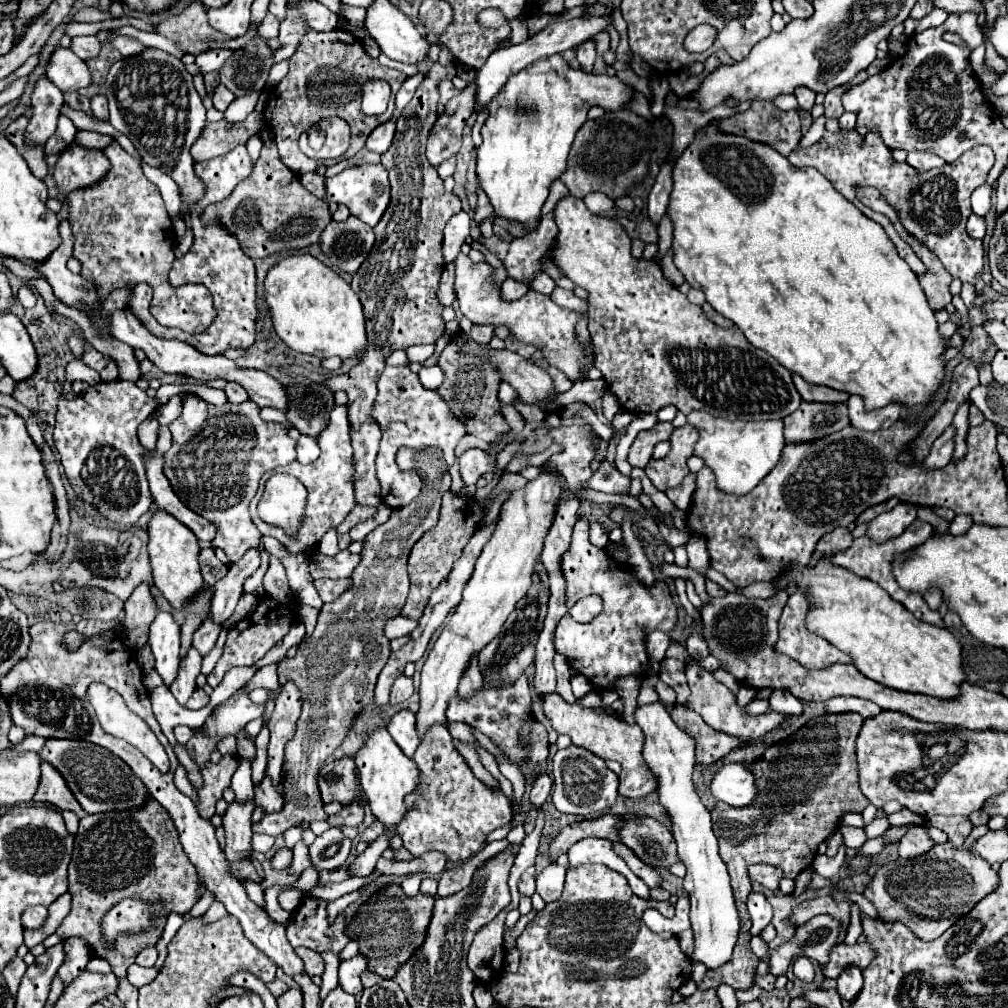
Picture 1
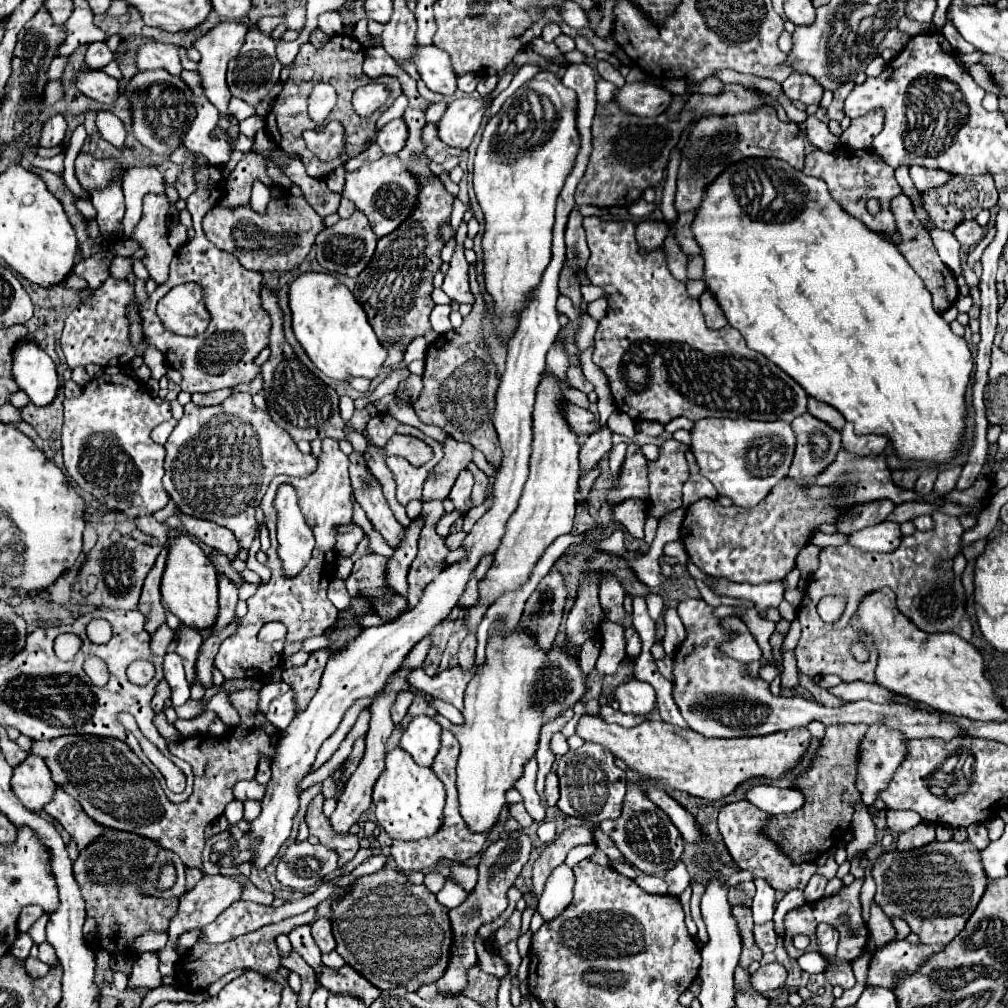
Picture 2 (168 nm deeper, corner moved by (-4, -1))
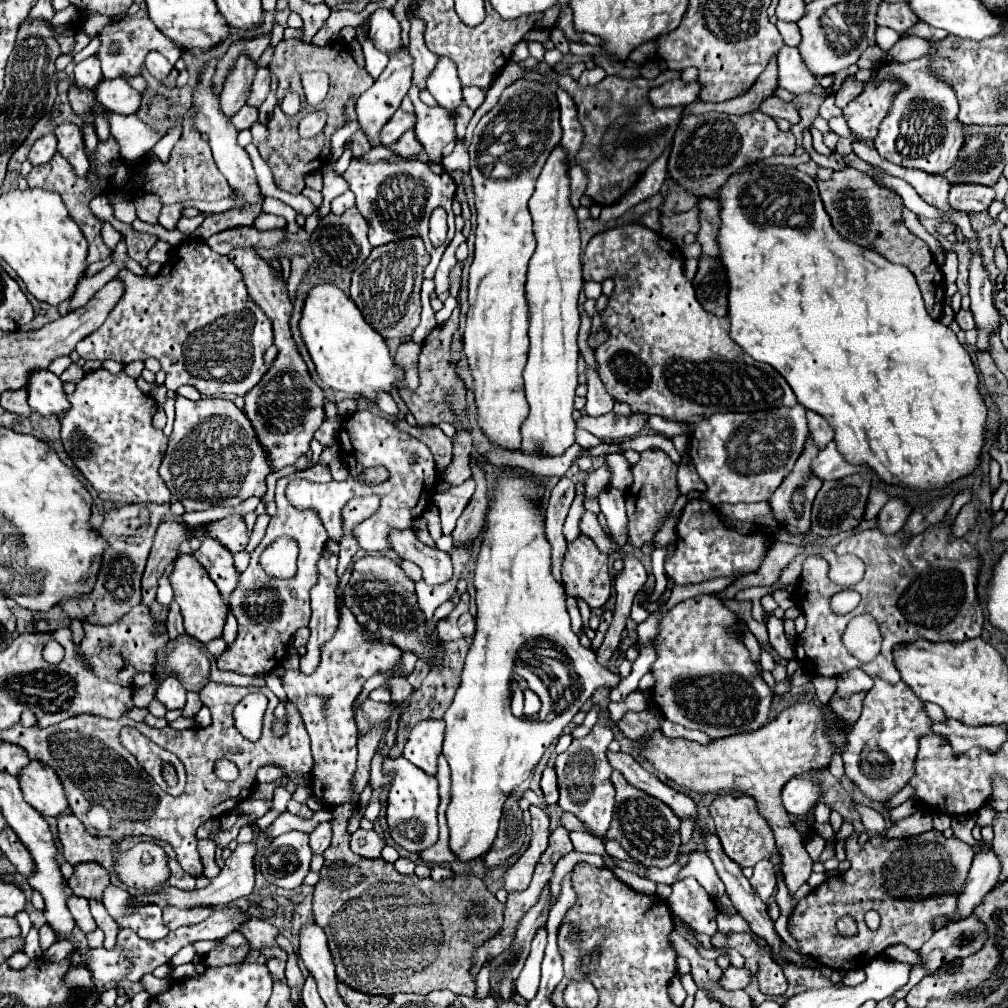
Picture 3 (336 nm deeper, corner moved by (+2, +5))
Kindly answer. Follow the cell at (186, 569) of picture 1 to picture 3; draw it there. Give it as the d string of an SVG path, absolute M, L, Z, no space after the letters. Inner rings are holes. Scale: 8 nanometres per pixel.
M179 556L175 560L175 570L171 572L171 586L175 592L175 602L179 604L185 618L185 632L201 644L221 638L227 620L227 604L221 600L221 594L215 588L213 580L207 576L207 570L203 570L203 566L195 558Z

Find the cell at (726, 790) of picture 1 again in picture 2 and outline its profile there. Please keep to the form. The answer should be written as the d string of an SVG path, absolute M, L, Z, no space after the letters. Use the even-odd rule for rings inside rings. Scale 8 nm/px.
M769 784L751 786L745 792L745 800L751 802L753 806L757 806L759 810L765 810L767 814L773 814L773 816L793 812L803 806L801 792L789 790L789 788L777 788L777 786L769 786Z

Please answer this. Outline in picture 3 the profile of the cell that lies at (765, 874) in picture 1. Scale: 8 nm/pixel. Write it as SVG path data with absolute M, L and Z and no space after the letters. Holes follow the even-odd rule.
M721 794L717 796L711 806L709 814L715 820L717 836L721 840L721 846L725 854L737 862L741 868L755 866L759 860L767 860L771 854L775 854L775 838L767 822L763 822L763 816L757 810L757 804L747 794Z

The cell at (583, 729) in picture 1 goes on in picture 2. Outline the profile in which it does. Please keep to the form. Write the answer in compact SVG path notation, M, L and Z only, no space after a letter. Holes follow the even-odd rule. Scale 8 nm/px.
M589 714L579 718L575 732L585 742L601 744L615 758L621 758L627 768L651 784L663 784L707 800L719 800L731 794L751 776L783 776L803 756L811 738L807 728L767 734L761 738L707 738L691 728L679 728L663 720L649 720L633 728L623 728L619 724L607 724L599 716Z

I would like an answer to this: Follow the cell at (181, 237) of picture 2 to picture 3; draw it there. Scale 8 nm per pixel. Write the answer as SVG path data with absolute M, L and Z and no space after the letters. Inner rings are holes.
M171 204L171 206L163 206L161 212L159 212L159 224L167 230L173 230L177 220L181 218L181 212L183 212L183 204Z

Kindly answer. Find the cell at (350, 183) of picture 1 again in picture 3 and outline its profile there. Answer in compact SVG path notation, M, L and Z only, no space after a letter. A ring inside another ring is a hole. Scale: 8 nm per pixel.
M351 160L343 178L349 182L355 198L357 210L369 222L369 242L373 248L405 240L405 238L421 238L425 242L427 252L431 254L429 268L423 272L425 278L431 278L437 270L437 264L445 252L445 244L441 248L433 248L429 242L429 216L435 208L445 208L449 214L449 234L453 234L453 212L451 202L455 198L455 180L443 168L443 164L423 164L423 162L405 162L405 164L387 164L383 160L375 164L367 164L363 160Z

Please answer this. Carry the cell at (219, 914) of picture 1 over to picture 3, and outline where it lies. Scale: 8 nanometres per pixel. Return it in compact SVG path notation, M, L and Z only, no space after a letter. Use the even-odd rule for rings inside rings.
M147 974L147 976L143 978L141 986L143 986L151 996L157 996L159 992L165 992L165 990L171 986L171 982L169 982L169 980L159 980L159 978L155 978L153 974Z

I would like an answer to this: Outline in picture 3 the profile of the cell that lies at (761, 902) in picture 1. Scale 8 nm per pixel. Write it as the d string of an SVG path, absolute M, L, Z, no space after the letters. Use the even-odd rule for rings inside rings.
M761 860L759 864L755 864L755 874L751 876L751 886L755 888L755 892L761 896L763 902L767 902L773 892L775 892L775 870L773 864L769 860Z

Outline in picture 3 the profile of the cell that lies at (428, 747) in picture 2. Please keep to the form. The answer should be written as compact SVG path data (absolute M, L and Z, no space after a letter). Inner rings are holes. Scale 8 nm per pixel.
M423 720L411 730L403 756L411 764L419 766L423 772L435 776L443 738L445 738L445 722L443 720Z

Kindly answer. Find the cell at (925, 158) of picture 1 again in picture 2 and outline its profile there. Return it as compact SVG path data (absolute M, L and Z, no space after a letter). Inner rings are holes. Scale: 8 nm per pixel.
M911 166L911 180L917 190L929 190L945 184L949 174L945 170L933 170L923 166Z

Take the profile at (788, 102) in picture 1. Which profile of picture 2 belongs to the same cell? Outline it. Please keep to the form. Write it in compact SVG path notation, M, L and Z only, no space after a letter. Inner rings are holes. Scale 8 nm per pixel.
M807 116L805 128L807 128L807 138L821 150L835 150L841 144L839 138L829 132L827 124L817 120L815 116Z

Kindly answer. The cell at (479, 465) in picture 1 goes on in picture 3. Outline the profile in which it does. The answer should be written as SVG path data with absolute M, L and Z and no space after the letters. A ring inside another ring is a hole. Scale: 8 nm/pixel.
M469 478L459 486L449 488L447 492L437 492L435 494L435 506L439 508L441 514L441 530L443 534L451 534L455 528L457 518L461 516L461 512L465 510L465 506L469 504L471 496L475 490L475 480Z

